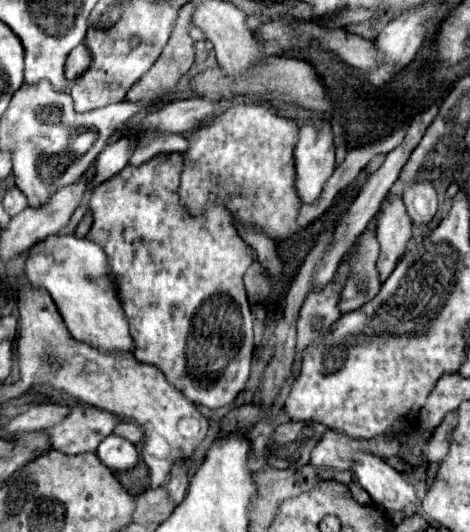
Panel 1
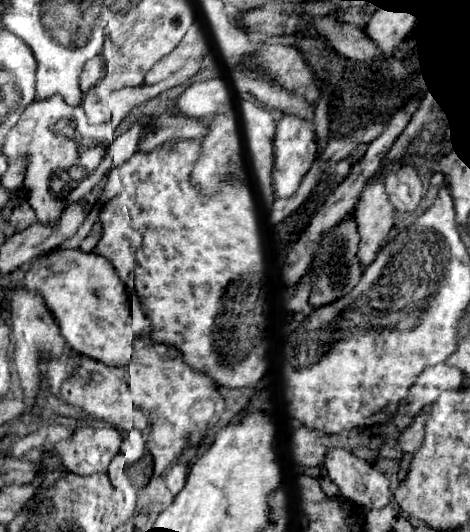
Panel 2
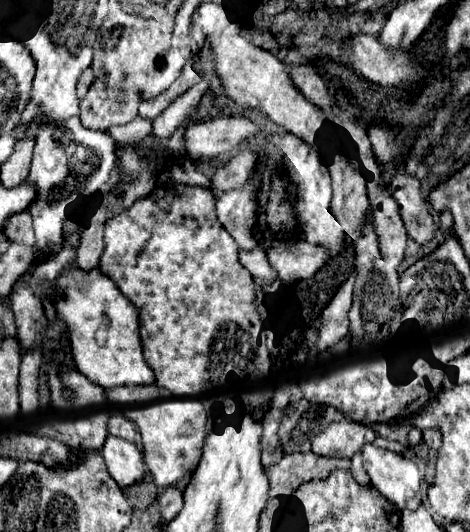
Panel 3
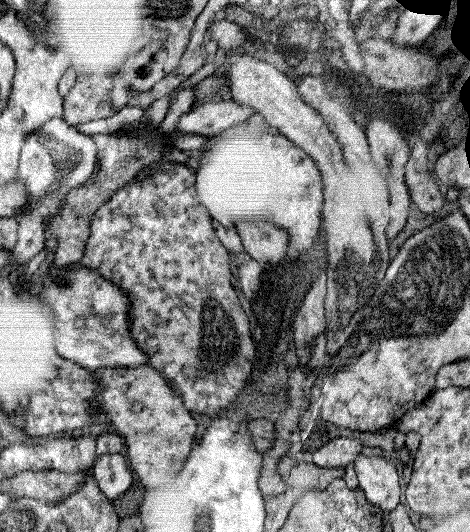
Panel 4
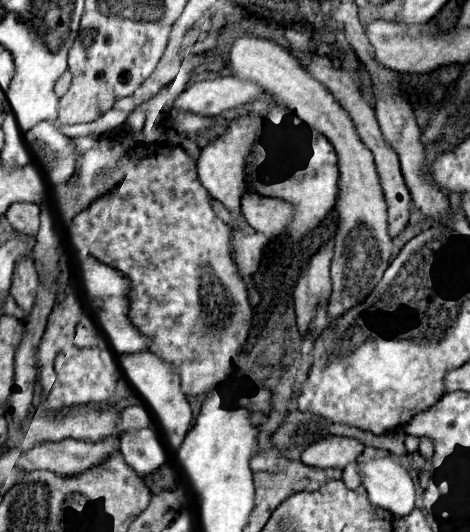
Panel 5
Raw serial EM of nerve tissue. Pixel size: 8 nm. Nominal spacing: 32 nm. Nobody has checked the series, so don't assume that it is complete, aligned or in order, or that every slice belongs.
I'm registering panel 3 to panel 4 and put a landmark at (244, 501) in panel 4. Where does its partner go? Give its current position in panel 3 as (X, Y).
(251, 481)

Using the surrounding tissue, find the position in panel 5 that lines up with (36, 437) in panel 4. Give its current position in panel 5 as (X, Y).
(59, 405)

